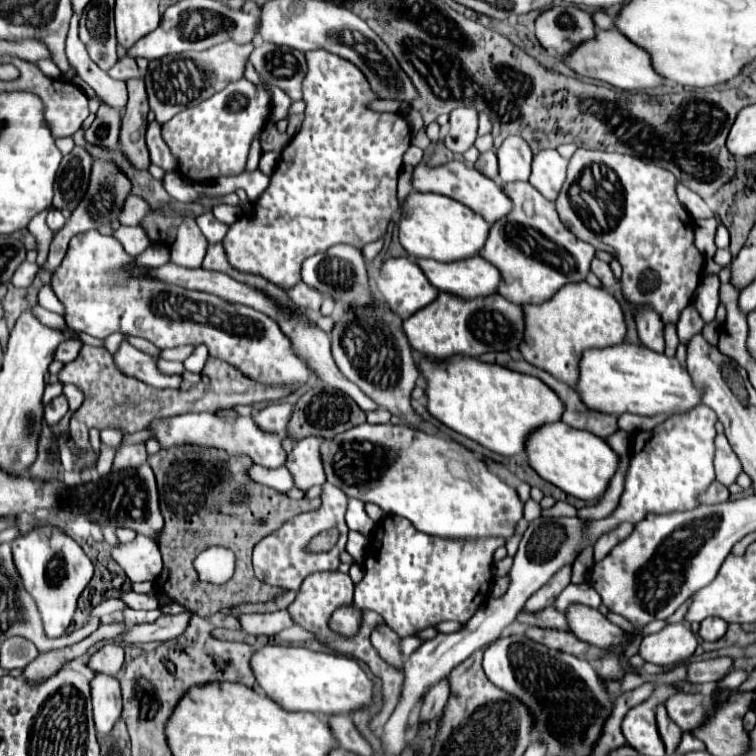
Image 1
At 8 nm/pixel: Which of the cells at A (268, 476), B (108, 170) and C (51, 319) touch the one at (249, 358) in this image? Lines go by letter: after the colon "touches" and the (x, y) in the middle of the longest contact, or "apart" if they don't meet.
A: apart
B: touches (68, 245)
C: touches (65, 323)

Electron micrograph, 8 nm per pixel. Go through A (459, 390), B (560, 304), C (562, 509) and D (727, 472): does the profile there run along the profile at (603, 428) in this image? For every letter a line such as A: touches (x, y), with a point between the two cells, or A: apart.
A: touches (543, 383)
B: touches (548, 373)
C: apart
D: apart

